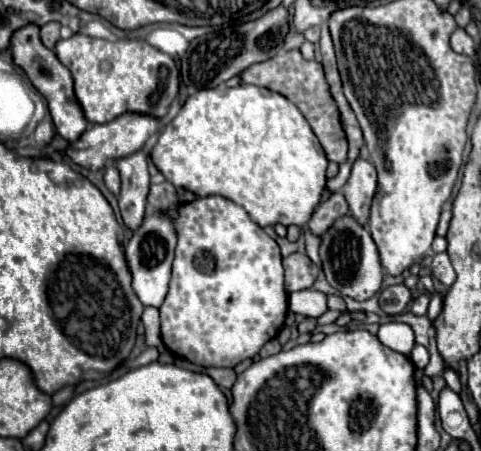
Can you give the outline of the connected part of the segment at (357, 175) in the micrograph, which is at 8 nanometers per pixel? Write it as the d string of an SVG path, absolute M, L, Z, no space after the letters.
M362 158L354 160L350 178L340 192L346 196L346 202L350 206L352 216L360 224L366 224L368 214L370 214L370 204L372 204L372 198L376 192L376 170L374 170L374 166Z

